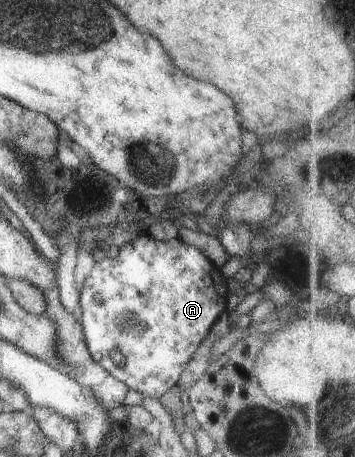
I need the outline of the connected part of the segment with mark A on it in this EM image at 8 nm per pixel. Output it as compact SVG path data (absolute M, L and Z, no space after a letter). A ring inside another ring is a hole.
M145 234L131 239L127 245L119 247L91 267L80 289L78 303L81 314L77 320L93 362L129 390L159 398L177 384L183 367L207 335L213 321L226 310L229 292L220 269L195 247L183 244L177 237L169 241L156 241ZM111 349L119 349L123 365L113 363Z

